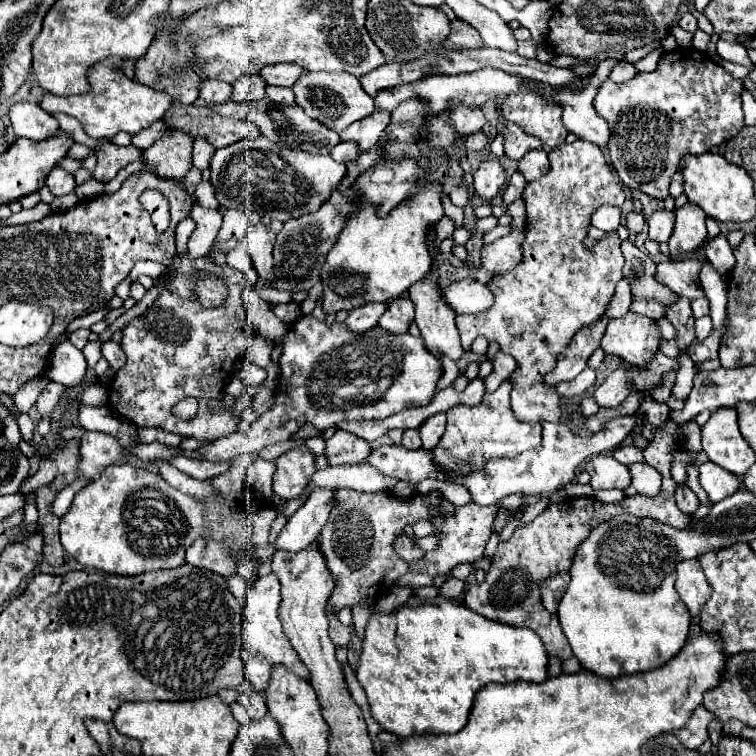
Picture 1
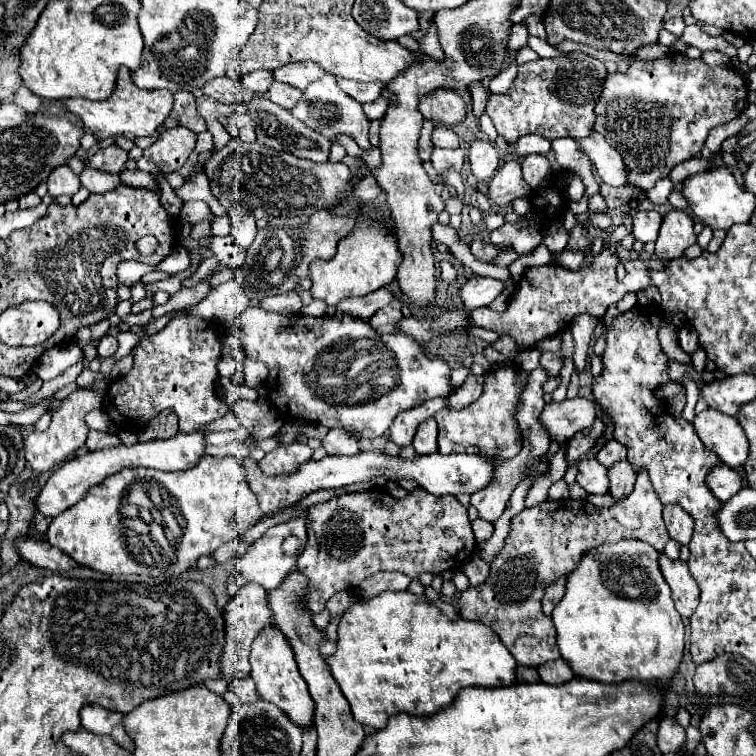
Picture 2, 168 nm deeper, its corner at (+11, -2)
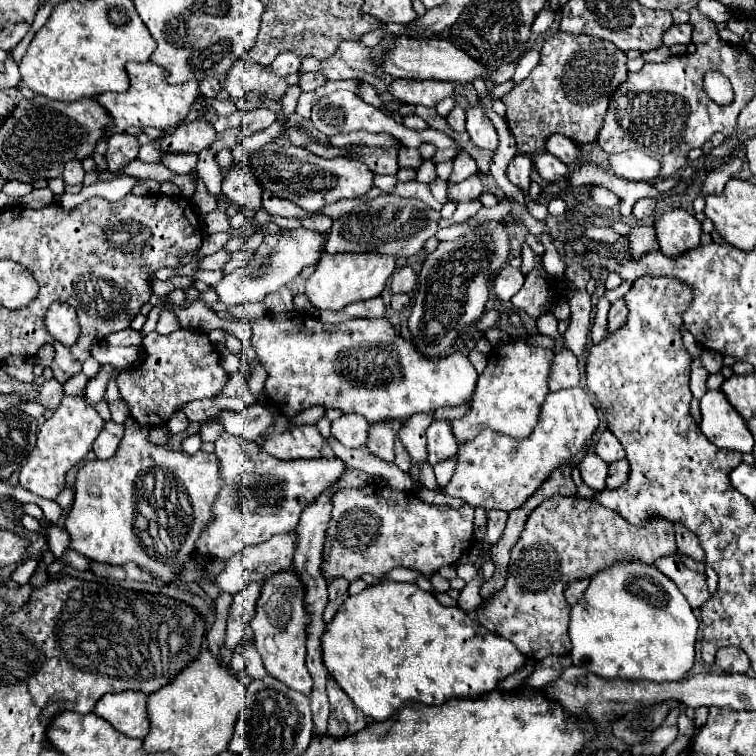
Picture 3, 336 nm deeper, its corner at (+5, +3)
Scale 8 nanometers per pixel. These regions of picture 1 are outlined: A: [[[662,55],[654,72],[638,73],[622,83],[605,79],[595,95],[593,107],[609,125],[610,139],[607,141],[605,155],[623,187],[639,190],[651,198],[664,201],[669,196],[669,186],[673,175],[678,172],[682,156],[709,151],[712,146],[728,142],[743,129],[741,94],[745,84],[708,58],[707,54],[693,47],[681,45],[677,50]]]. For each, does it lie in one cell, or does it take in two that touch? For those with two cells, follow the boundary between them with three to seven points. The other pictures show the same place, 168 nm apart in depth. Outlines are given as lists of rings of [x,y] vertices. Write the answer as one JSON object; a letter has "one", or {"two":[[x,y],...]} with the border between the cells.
{"A":"one"}

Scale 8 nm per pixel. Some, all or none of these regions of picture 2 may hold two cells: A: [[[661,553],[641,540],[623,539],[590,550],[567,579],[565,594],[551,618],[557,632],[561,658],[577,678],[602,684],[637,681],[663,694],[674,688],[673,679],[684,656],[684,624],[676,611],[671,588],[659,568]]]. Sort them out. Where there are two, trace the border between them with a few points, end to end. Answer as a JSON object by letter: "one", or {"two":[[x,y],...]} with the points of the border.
{"A":"one"}

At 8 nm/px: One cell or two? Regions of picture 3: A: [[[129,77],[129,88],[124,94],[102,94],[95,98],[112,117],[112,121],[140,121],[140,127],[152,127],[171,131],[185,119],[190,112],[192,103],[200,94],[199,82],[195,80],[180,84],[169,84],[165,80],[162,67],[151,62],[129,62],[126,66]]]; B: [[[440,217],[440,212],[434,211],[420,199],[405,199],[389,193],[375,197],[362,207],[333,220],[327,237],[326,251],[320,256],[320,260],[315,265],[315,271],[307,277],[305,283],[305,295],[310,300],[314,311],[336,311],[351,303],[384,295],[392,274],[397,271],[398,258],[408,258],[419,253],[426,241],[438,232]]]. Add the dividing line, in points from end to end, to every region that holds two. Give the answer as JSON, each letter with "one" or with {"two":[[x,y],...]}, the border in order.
{"A":"one","B":{"two":[[325,251],[330,253],[370,251],[399,256]]}}

